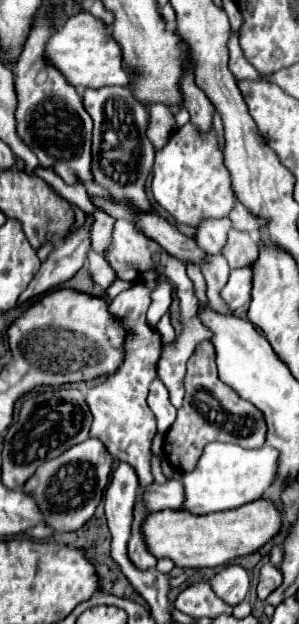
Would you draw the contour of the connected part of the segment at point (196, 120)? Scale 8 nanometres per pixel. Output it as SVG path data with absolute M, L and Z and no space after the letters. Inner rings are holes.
M186 73L182 79L182 93L184 93L184 107L190 113L190 123L200 131L208 133L212 129L212 115L214 115L214 105L210 99L206 99L204 91L196 87L194 75Z

